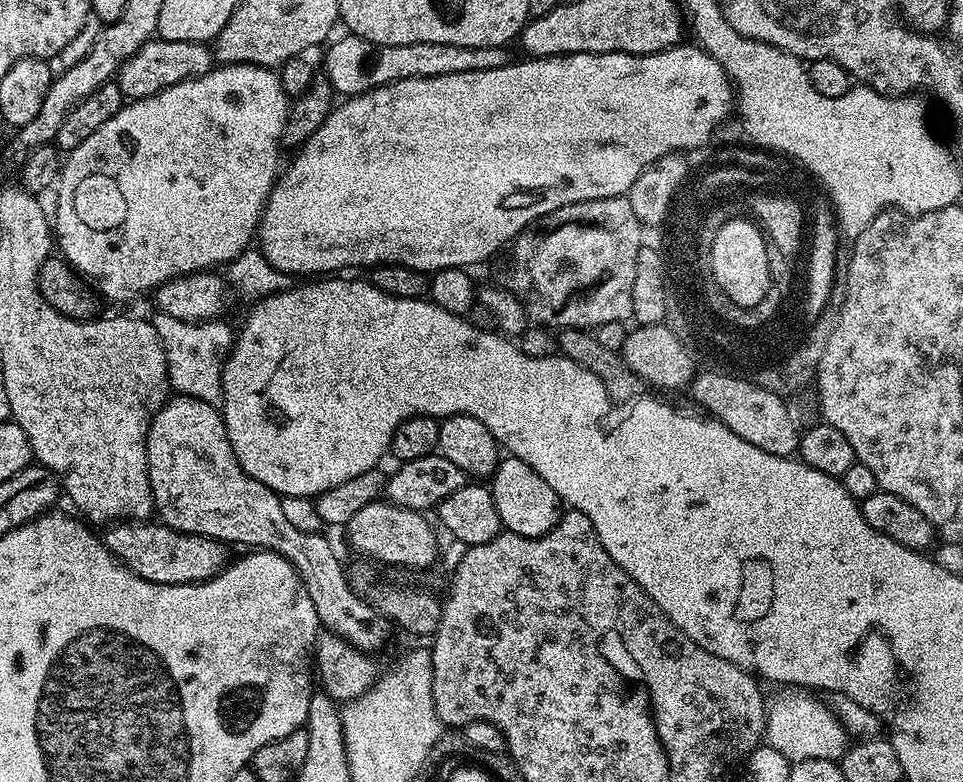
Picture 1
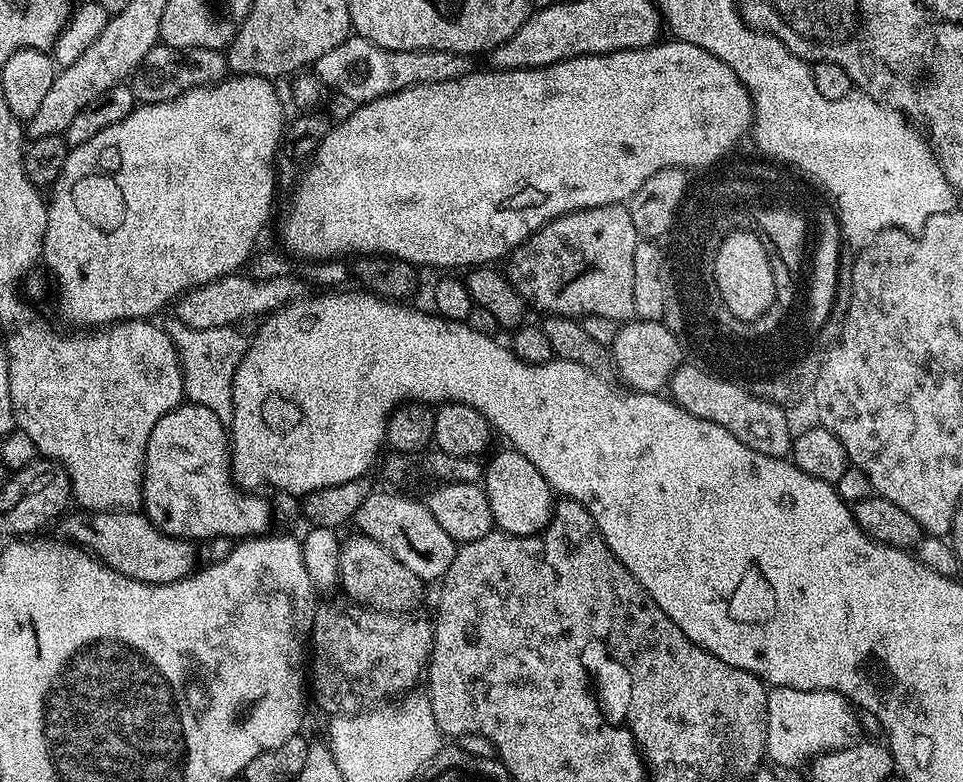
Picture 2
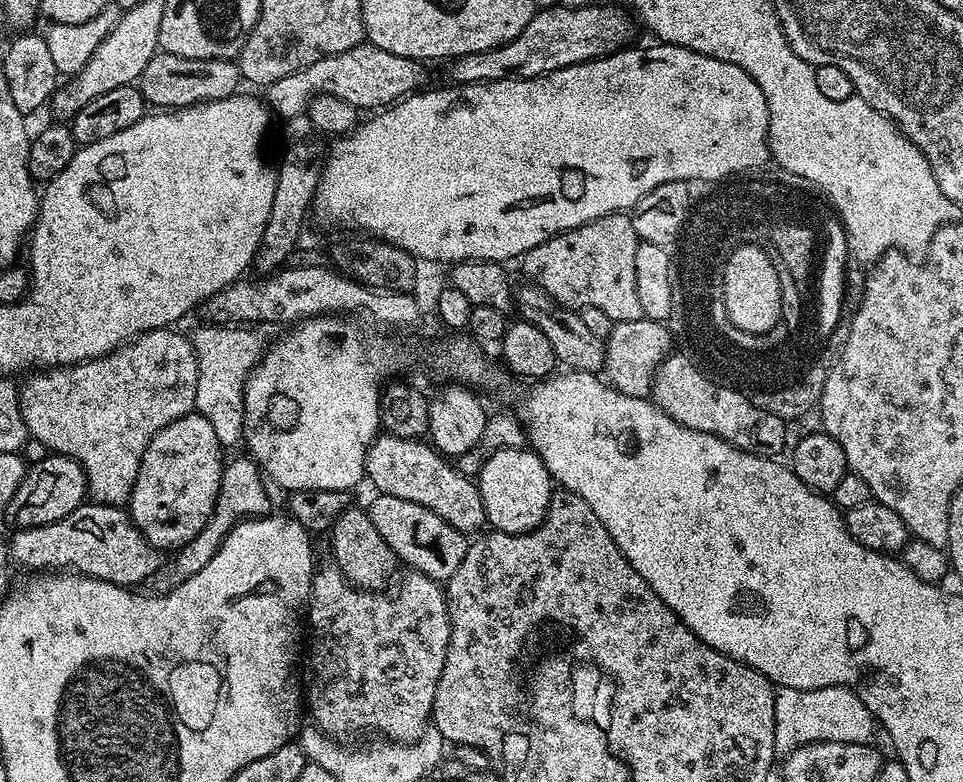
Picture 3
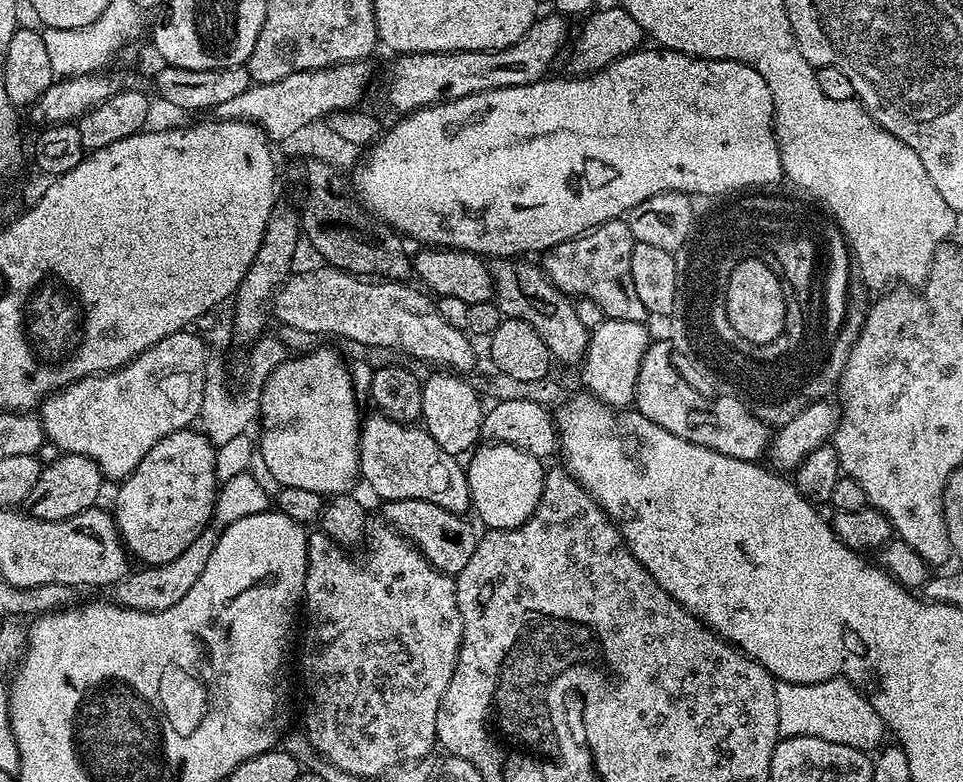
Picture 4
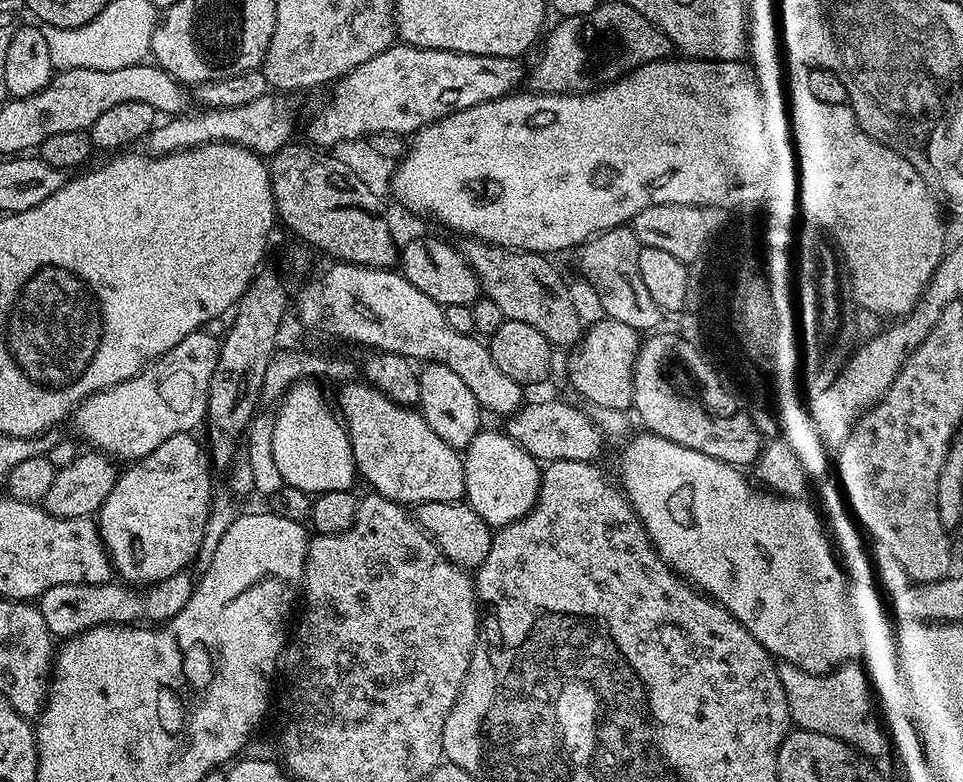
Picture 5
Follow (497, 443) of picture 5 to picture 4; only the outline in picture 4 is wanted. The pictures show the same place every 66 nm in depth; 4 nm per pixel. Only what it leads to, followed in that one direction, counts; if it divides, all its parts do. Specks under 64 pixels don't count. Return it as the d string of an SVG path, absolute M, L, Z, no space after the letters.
M485 443L471 453L467 461L468 485L472 495L472 508L488 530L520 528L534 514L544 489L545 465L541 457L531 456L521 448L509 444Z

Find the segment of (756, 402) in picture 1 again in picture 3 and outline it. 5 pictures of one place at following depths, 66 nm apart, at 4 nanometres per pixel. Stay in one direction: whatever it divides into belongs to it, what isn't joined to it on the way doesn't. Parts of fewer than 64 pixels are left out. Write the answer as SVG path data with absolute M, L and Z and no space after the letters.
M669 354L666 359L658 366L658 370L652 379L652 388L650 391L650 399L660 411L669 416L674 422L689 428L690 430L698 430L706 434L714 434L718 438L722 438L726 443L741 448L743 452L753 452L756 456L775 457L776 452L780 452L784 448L784 443L788 440L788 432L784 429L786 420L782 416L772 413L770 410L758 410L758 406L754 406L751 395L739 392L736 388L719 388L714 381L708 376L703 376L690 361L689 357L676 356L677 354Z

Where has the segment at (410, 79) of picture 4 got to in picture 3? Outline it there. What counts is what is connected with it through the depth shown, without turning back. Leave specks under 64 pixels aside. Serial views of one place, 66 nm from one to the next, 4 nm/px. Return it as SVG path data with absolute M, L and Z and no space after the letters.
M594 2L581 8L557 6L539 9L530 18L530 22L526 22L526 30L522 30L518 38L497 48L478 50L478 54L455 57L451 65L453 81L456 84L488 84L491 80L534 78L568 64L582 64L585 60L594 60L597 56L621 51L633 43L633 17L621 8Z

